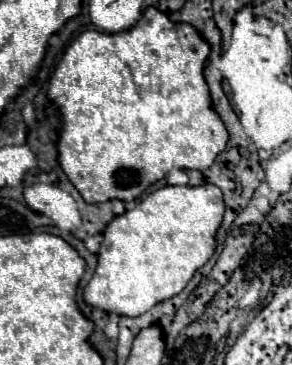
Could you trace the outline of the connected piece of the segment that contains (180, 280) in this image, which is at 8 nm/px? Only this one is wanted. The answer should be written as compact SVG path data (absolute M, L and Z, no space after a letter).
M164 186L150 196L146 196L132 210L122 216L114 216L104 234L98 250L98 264L94 278L84 288L84 302L106 314L118 314L126 318L136 318L158 302L164 302L184 290L192 280L194 272L204 266L216 248L216 230L220 228L224 216L222 192L212 186Z

